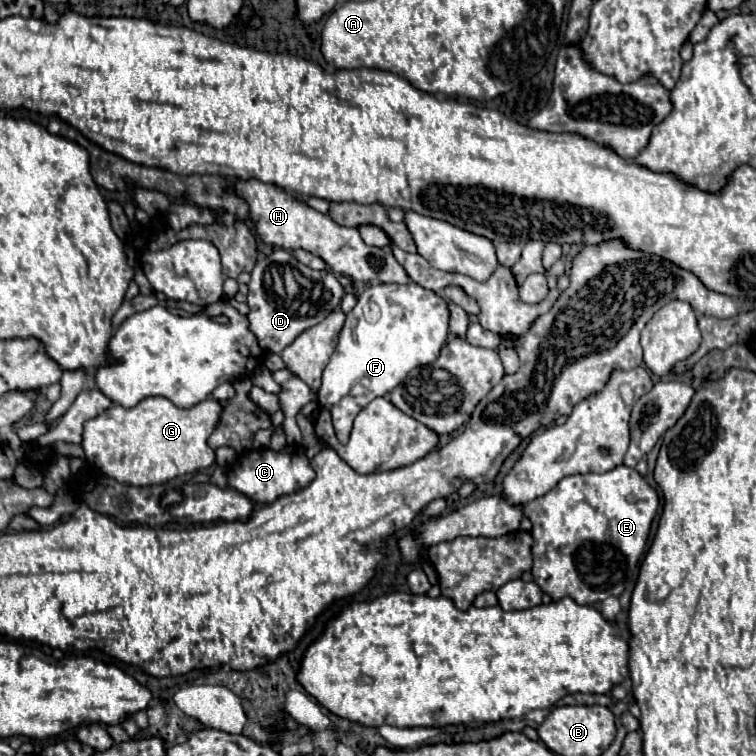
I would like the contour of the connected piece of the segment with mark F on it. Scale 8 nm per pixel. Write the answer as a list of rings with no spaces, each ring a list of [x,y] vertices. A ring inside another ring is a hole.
[[[409,282],[409,284],[377,284],[373,288],[367,288],[359,296],[357,306],[347,314],[345,326],[339,334],[339,344],[337,344],[337,348],[335,348],[335,352],[323,372],[323,384],[319,388],[319,404],[331,412],[335,434],[337,434],[339,442],[349,440],[355,416],[371,400],[389,394],[395,386],[399,386],[399,382],[403,382],[403,378],[413,368],[427,366],[427,364],[435,362],[435,358],[439,358],[443,344],[447,342],[447,336],[449,336],[449,308],[447,308],[447,302],[439,294],[435,294],[433,290],[427,290],[427,288],[413,284],[413,282]],[[369,302],[375,302],[379,306],[379,320],[377,322],[365,320],[363,308]]]

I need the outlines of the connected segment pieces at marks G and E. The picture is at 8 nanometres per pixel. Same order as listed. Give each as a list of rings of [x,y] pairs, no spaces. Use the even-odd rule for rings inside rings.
[[[151,396],[141,400],[133,408],[113,404],[99,418],[85,422],[83,450],[87,462],[117,482],[131,486],[153,486],[173,480],[177,476],[191,474],[201,468],[209,468],[215,462],[215,450],[207,444],[207,438],[219,426],[223,404],[215,398],[207,398],[197,406],[183,410],[163,396]]]
[[[617,466],[605,474],[575,474],[565,476],[551,492],[523,506],[523,514],[531,520],[533,536],[533,578],[539,588],[553,600],[565,596],[579,604],[603,602],[609,596],[621,596],[625,584],[639,574],[639,560],[645,552],[651,522],[659,508],[659,494],[649,482],[627,466]]]

